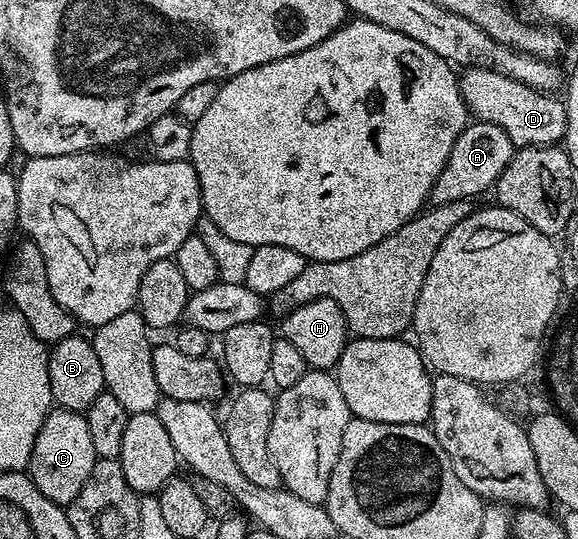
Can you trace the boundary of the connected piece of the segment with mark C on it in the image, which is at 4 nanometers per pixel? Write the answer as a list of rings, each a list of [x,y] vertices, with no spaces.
[[[53,409],[38,429],[26,471],[42,497],[50,497],[50,501],[67,505],[74,501],[74,497],[78,497],[78,493],[82,493],[82,485],[86,485],[96,460],[87,418],[79,411]]]

